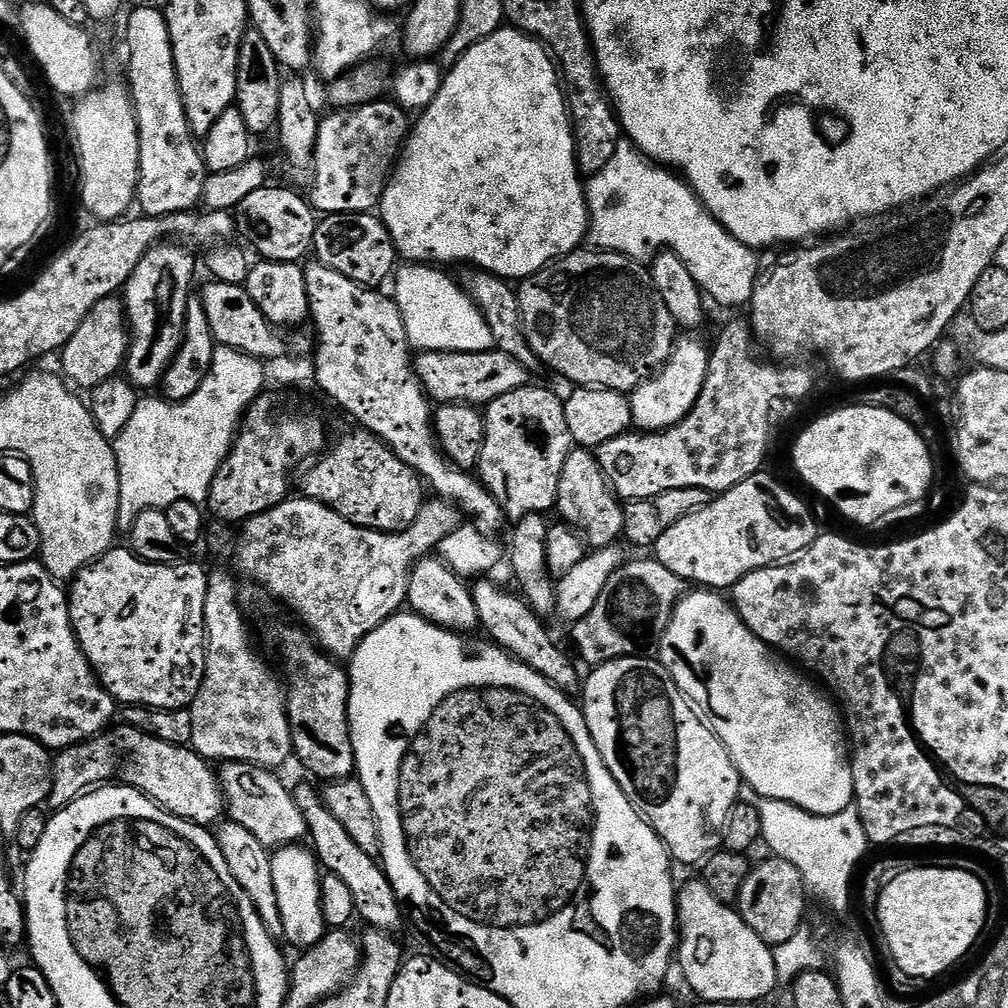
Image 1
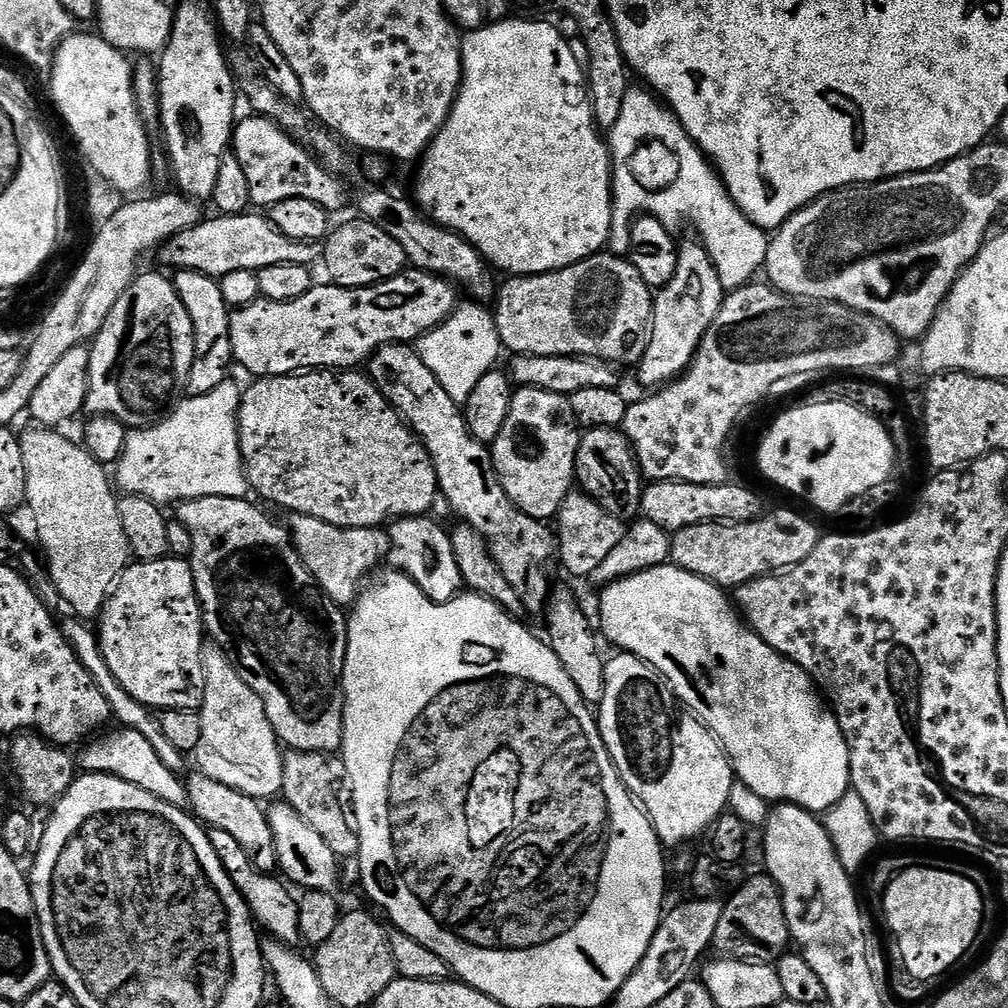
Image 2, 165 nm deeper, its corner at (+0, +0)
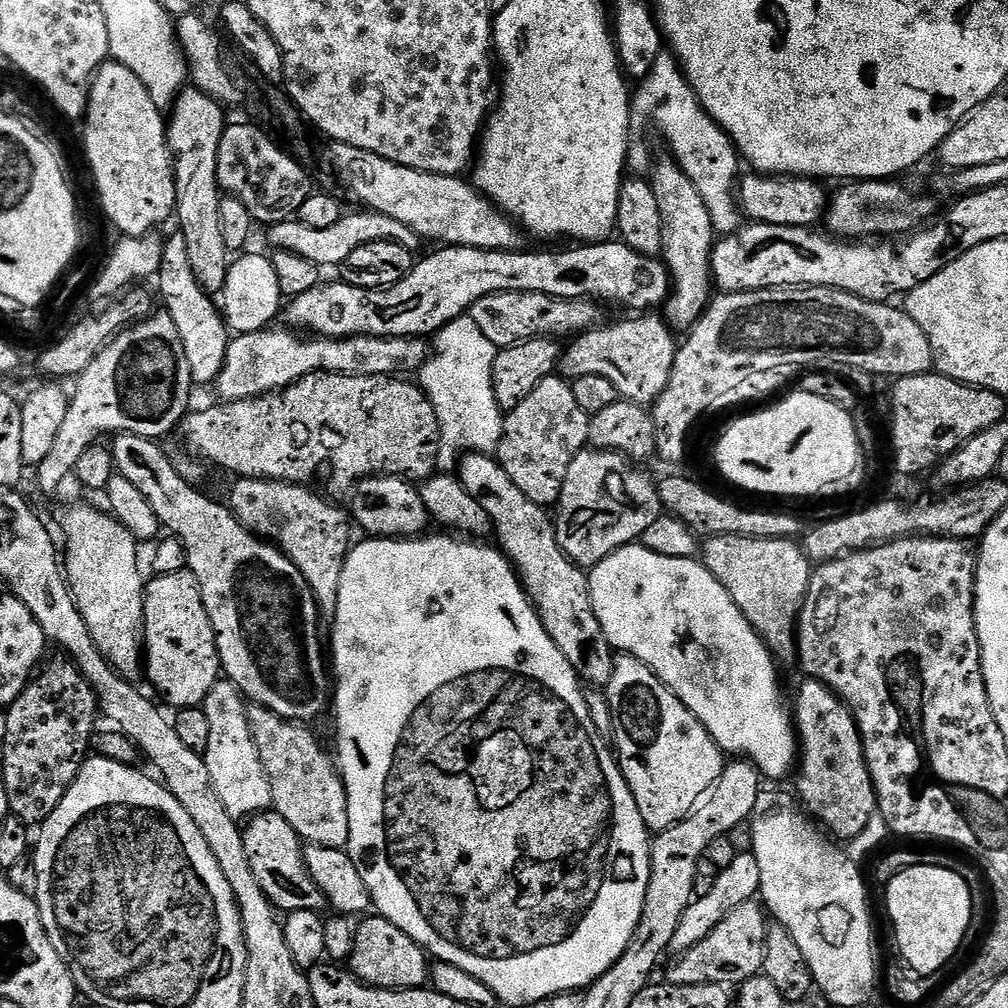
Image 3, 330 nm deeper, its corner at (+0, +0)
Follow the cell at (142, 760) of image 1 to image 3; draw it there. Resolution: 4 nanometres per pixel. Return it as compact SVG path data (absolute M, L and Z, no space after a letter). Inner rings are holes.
M275 810L267 814L257 814L243 825L246 858L250 858L250 870L258 878L258 886L268 895L273 908L287 914L294 910L310 910L323 913L326 899L304 861L305 845L299 834ZM248 824L248 825L247 825Z

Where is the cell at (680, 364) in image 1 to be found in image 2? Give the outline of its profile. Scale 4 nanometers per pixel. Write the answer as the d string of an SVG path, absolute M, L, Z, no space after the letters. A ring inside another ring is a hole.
M691 238L679 245L678 266L674 278L655 293L652 302L652 333L646 354L638 365L640 384L644 390L659 390L684 375L696 356L698 346L710 330L710 322L718 318L726 289L718 278L718 270L699 239Z

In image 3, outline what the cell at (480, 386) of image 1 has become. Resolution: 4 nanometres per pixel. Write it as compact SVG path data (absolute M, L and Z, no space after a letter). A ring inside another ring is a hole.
M640 314L632 319L636 320L605 323L579 333L571 341L573 344L560 353L559 375L571 382L586 378L586 374L594 374L611 382L623 399L645 406L655 404L670 380L678 340L672 337L675 336L673 329L659 315Z

